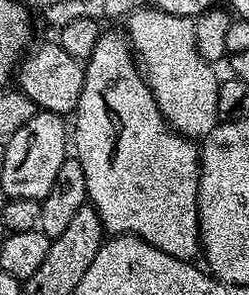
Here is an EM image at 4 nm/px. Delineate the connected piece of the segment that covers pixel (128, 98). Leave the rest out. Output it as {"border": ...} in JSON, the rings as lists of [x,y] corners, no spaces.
{"border":[[[103,32],[99,41],[96,43],[95,50],[92,51],[89,60],[85,62],[84,68],[84,91],[80,93],[80,103],[72,114],[72,145],[76,150],[78,161],[84,167],[84,179],[88,179],[88,191],[86,196],[89,204],[93,205],[94,210],[100,215],[102,228],[110,235],[129,235],[138,237],[146,241],[152,247],[164,251],[164,255],[172,255],[181,261],[190,261],[197,258],[200,253],[200,238],[198,235],[198,174],[200,172],[200,149],[197,144],[189,137],[179,137],[162,117],[160,107],[150,90],[145,76],[136,60],[136,54],[127,38],[121,32]]]}

